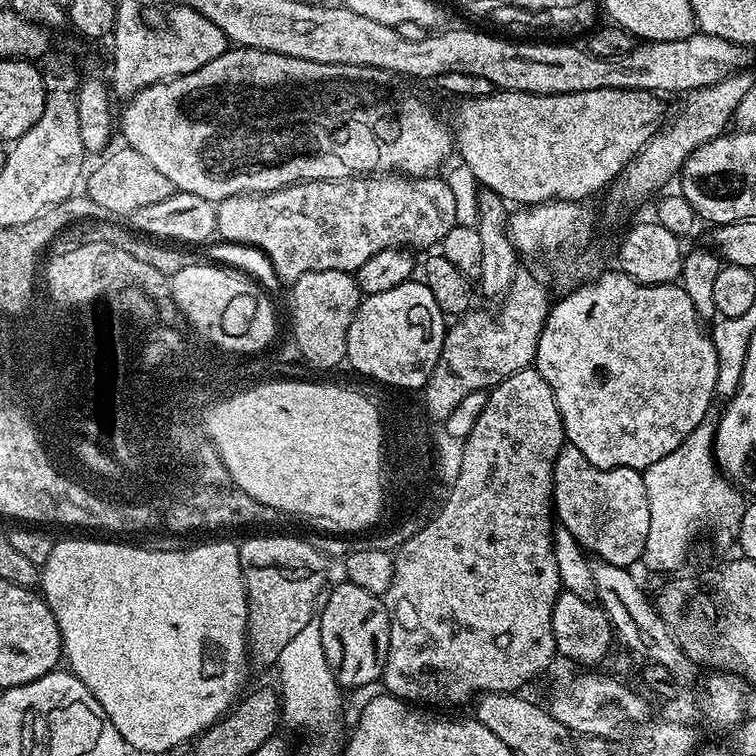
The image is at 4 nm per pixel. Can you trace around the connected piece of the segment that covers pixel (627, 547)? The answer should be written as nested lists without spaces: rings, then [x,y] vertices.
[[[565,443],[564,449],[558,454],[558,458],[554,462],[554,470],[552,471],[552,502],[554,505],[554,516],[558,521],[559,527],[570,530],[570,534],[574,534],[574,538],[580,544],[585,553],[591,554],[595,559],[604,560],[606,563],[612,563],[614,566],[620,566],[627,569],[633,567],[632,564],[639,565],[641,563],[644,551],[646,550],[646,538],[650,534],[650,502],[646,502],[646,486],[644,485],[643,475],[635,468],[599,468],[594,466],[582,454],[582,450],[578,450],[574,445]]]

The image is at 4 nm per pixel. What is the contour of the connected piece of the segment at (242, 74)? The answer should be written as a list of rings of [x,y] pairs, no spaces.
[[[229,47],[214,62],[206,62],[202,70],[194,74],[176,76],[173,80],[161,80],[143,88],[127,101],[124,113],[118,116],[118,132],[124,135],[123,143],[138,150],[142,158],[148,161],[166,178],[170,178],[173,189],[186,194],[198,194],[219,202],[231,196],[241,196],[243,192],[273,192],[291,184],[301,184],[307,180],[347,180],[350,176],[367,176],[369,174],[400,173],[406,176],[431,176],[439,173],[444,159],[454,152],[454,132],[436,117],[436,112],[394,72],[387,72],[374,66],[354,66],[353,64],[323,64],[310,62],[302,58],[290,58],[277,52],[267,52],[261,48]]]

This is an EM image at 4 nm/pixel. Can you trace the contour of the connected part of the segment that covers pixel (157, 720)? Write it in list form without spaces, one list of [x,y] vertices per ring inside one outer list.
[[[59,540],[53,543],[50,550],[50,558],[46,558],[46,562],[39,569],[39,591],[42,593],[45,602],[50,606],[50,610],[54,614],[54,618],[58,622],[58,630],[60,631],[60,643],[62,645],[62,656],[66,661],[67,667],[78,677],[81,682],[90,690],[90,694],[94,694],[94,698],[98,698],[98,702],[102,706],[102,710],[106,710],[106,714],[110,718],[110,722],[114,722],[114,726],[118,730],[118,734],[122,734],[124,743],[129,749],[140,752],[168,752],[171,748],[176,748],[179,744],[195,741],[201,733],[207,731],[209,727],[216,721],[221,721],[228,715],[230,709],[237,703],[238,697],[241,695],[240,687],[244,684],[244,658],[246,662],[246,637],[247,630],[247,590],[245,588],[245,580],[243,576],[242,566],[239,564],[239,550],[235,543],[231,544],[228,540],[216,540],[213,544],[200,544],[197,548],[164,548],[159,552],[156,548],[135,548],[132,544],[111,544],[108,540]]]

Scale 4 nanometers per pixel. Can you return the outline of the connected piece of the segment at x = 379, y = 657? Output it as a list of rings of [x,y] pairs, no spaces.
[[[342,580],[321,605],[318,619],[322,630],[322,648],[327,665],[341,689],[358,688],[383,677],[389,650],[389,616],[383,599],[360,586]]]

